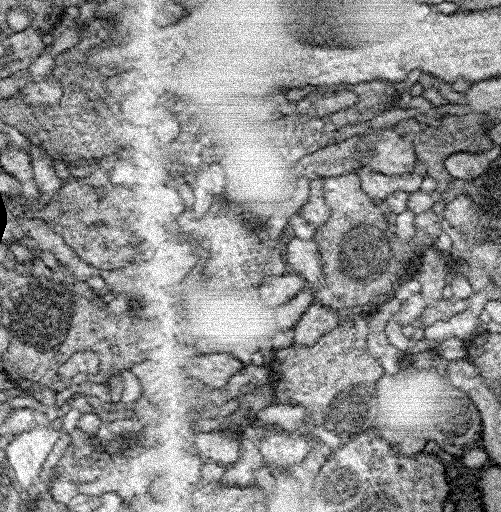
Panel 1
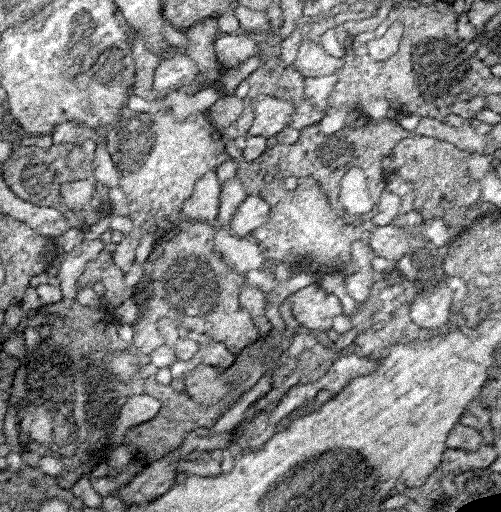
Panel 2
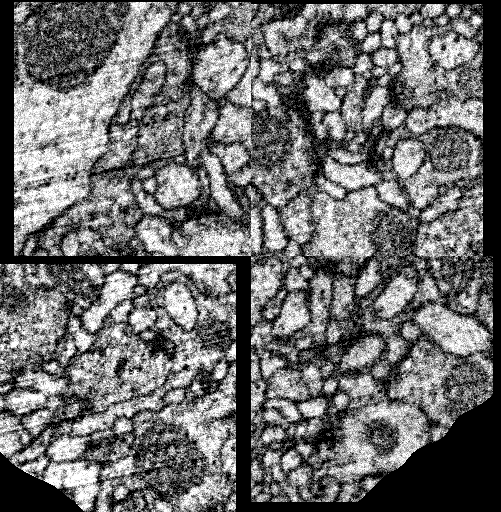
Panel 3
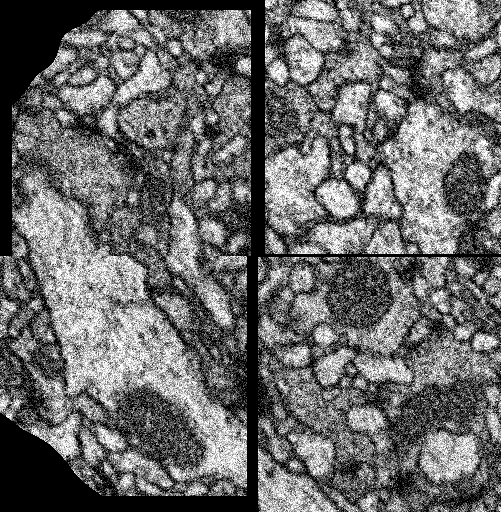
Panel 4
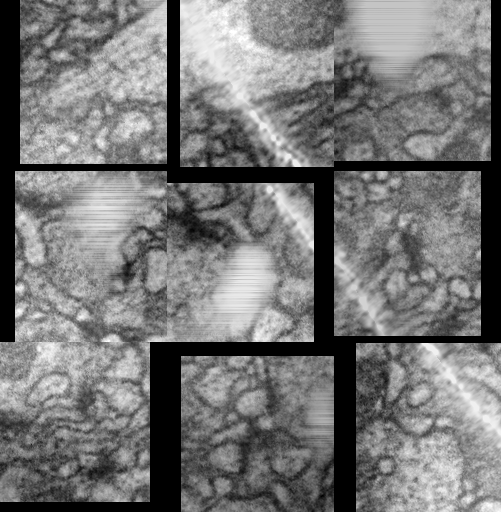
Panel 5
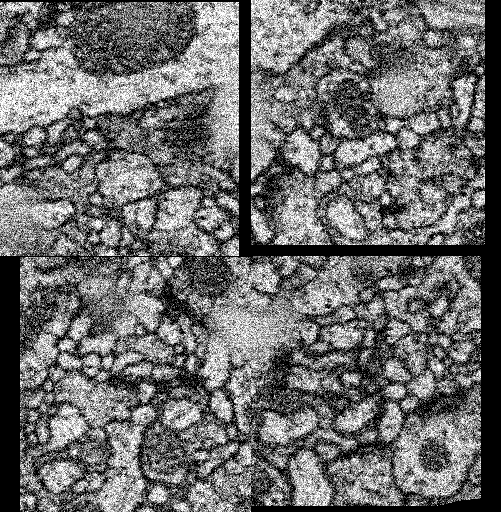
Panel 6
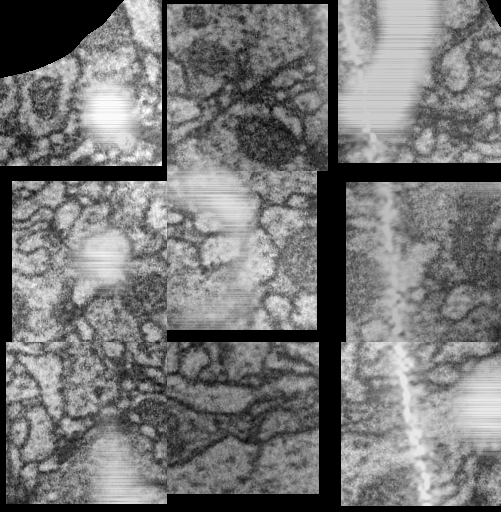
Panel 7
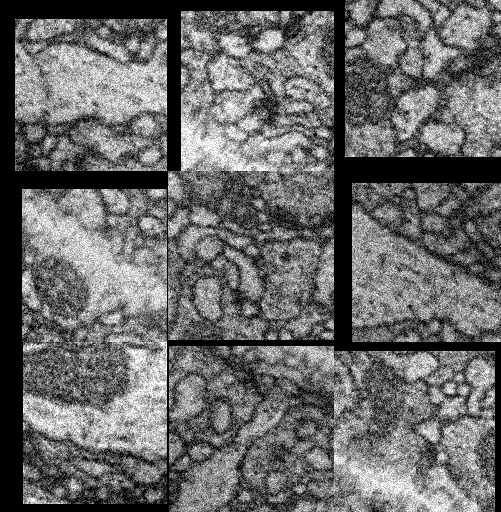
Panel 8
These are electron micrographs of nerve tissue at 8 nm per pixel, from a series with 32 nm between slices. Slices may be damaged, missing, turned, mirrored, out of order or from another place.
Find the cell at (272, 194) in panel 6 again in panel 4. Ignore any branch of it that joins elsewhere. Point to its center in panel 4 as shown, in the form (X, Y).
(288, 203)

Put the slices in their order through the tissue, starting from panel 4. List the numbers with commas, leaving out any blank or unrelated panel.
4, 7, 8, 5, 2, 1, 3, 6

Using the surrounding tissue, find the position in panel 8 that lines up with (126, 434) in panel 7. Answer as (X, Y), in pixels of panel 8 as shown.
(277, 206)

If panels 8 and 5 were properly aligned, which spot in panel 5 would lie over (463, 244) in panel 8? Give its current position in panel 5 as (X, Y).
(75, 31)

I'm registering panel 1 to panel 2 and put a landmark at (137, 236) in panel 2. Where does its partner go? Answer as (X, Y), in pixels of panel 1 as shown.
(390, 323)

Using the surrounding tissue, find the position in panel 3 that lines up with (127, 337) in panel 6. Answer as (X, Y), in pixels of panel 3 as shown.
(349, 82)

